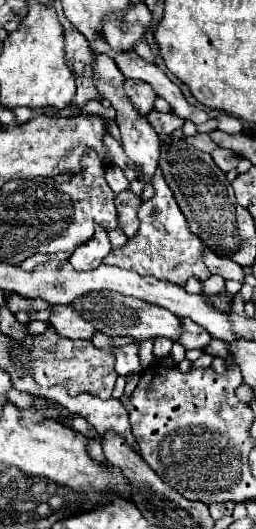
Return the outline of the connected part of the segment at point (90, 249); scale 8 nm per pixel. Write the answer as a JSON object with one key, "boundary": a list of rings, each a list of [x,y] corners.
{"boundary":[[[95,227],[95,233],[93,237],[79,245],[69,261],[71,265],[77,269],[77,271],[89,271],[89,269],[95,269],[103,263],[103,257],[111,251],[111,243],[109,243],[109,237],[107,237],[107,231],[103,227]]]}

